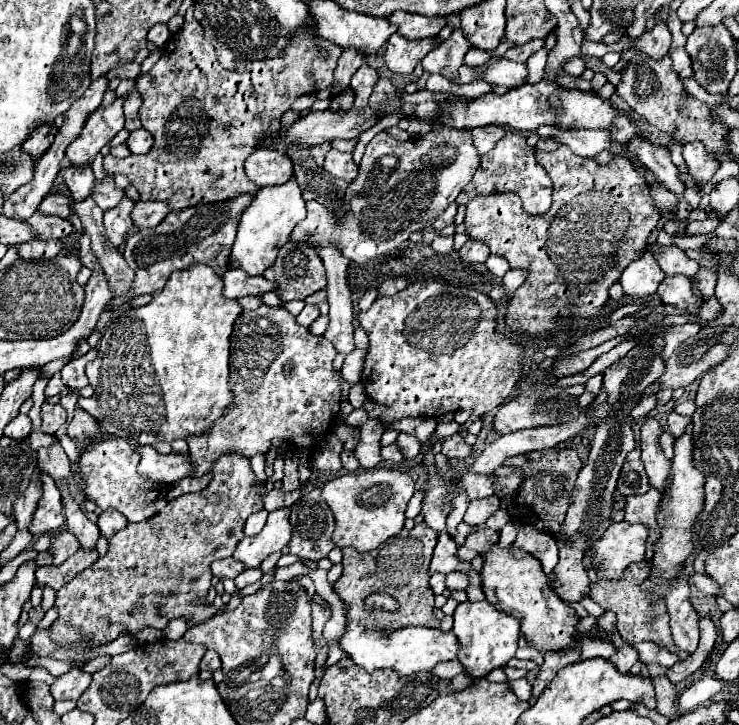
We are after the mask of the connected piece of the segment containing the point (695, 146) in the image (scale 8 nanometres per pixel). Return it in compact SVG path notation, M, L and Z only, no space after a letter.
M700 141L684 143L682 155L684 155L684 161L688 165L689 173L692 173L692 177L698 181L698 189L702 189L720 167L720 163L708 155L706 147Z

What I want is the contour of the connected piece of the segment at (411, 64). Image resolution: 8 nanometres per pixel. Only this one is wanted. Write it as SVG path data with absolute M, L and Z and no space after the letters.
M394 33L388 41L386 41L386 53L384 53L384 61L388 65L390 71L394 73L412 73L414 67L422 61L422 57L434 47L434 43L438 41L438 37L430 37L430 39L418 39L418 41L410 41L404 39L402 35Z

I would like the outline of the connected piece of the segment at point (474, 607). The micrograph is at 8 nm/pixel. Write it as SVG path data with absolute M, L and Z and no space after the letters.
M466 601L460 603L454 611L454 627L452 633L460 639L460 653L458 659L464 665L464 669L480 679L484 677L488 671L496 669L496 667L504 667L508 663L508 659L514 657L516 649L518 649L518 637L520 637L520 621L514 619L512 615L506 615L502 611L498 611L492 603L488 601Z

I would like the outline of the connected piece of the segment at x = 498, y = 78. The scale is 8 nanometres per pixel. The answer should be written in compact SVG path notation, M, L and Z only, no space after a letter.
M500 59L484 69L484 81L492 85L504 85L508 89L514 89L528 81L528 67L524 63Z

